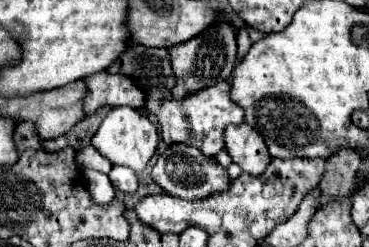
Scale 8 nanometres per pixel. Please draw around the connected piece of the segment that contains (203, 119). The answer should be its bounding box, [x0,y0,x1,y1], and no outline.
[108,44,244,156]

